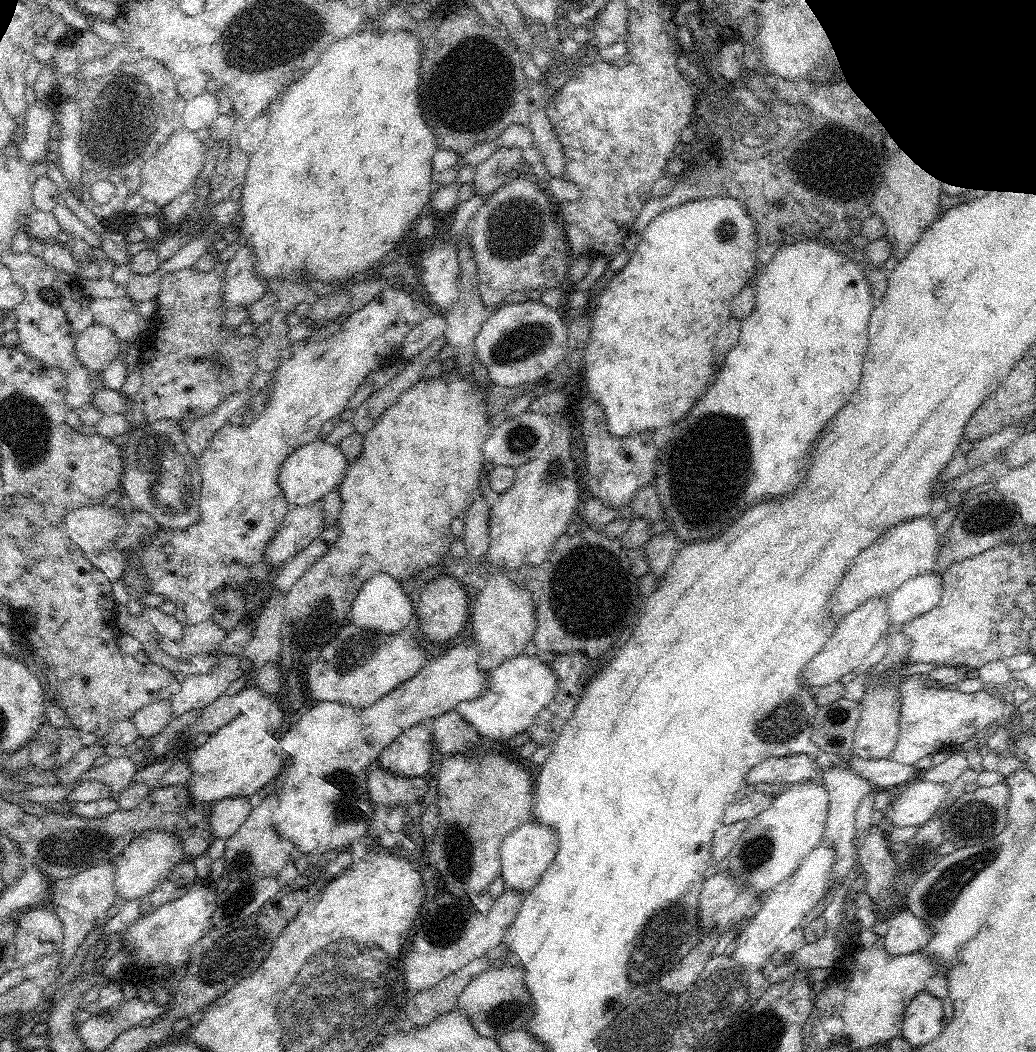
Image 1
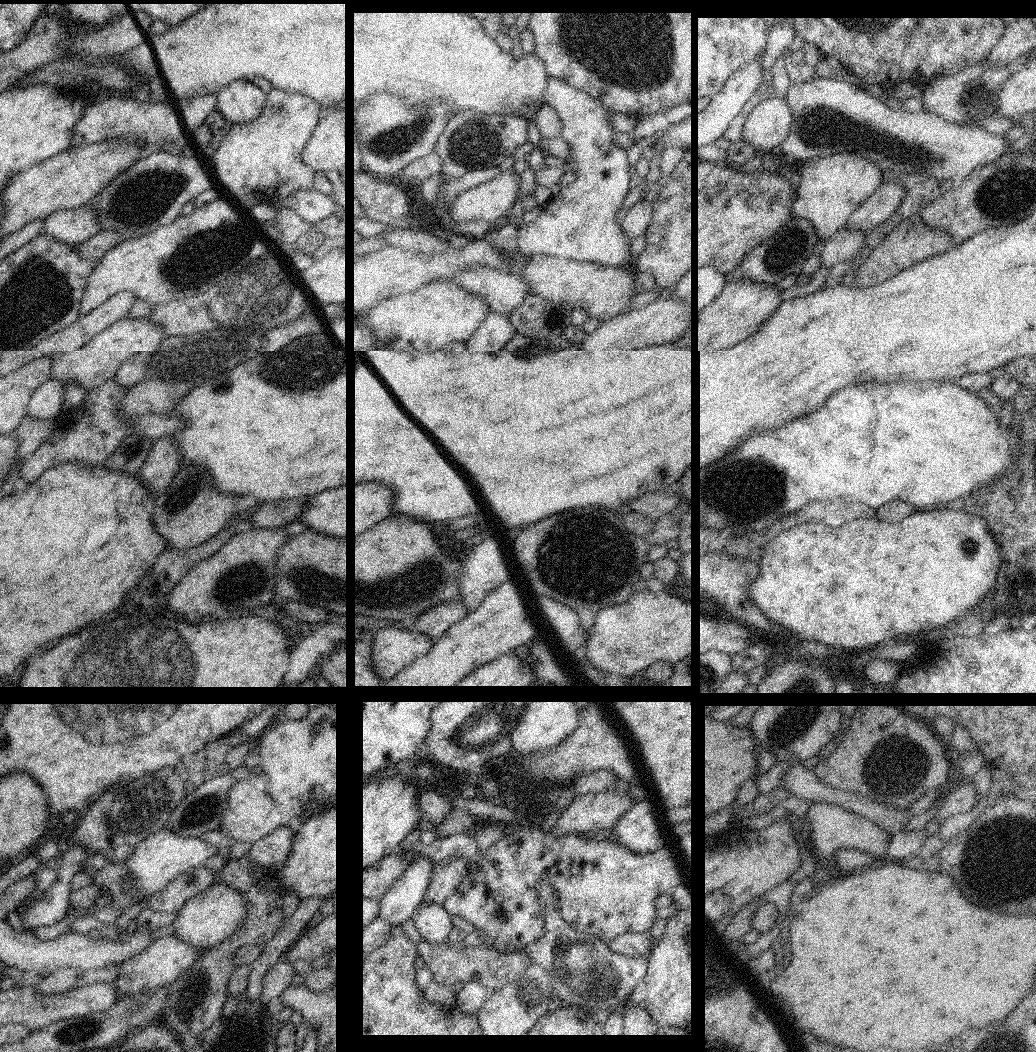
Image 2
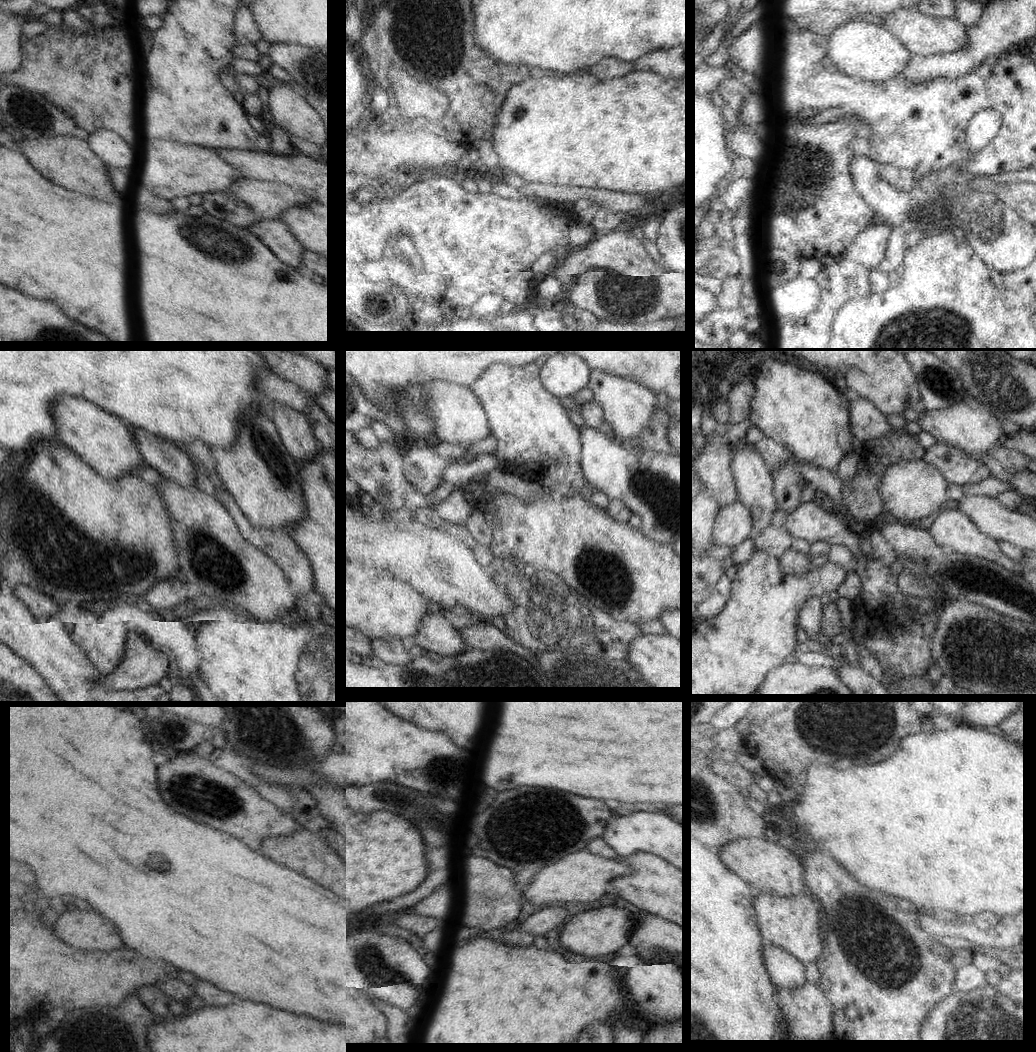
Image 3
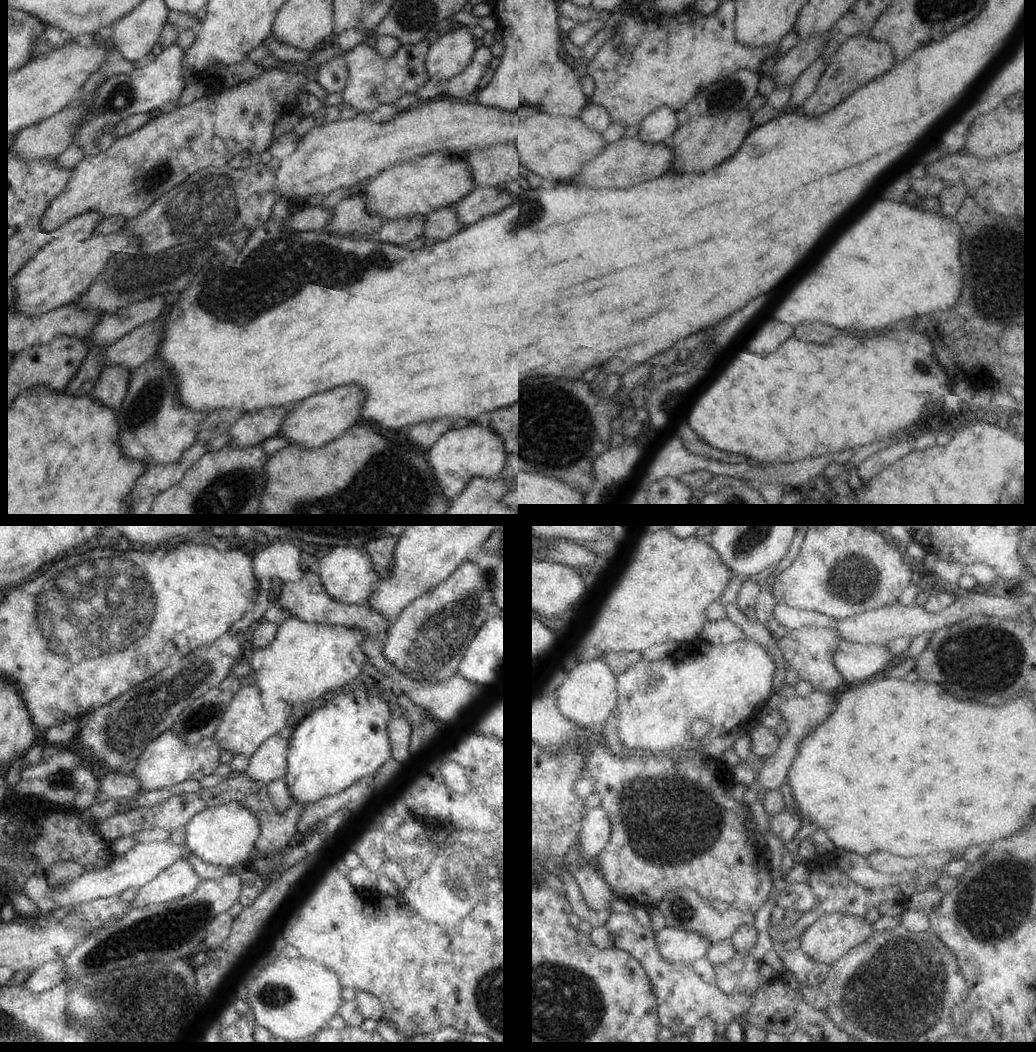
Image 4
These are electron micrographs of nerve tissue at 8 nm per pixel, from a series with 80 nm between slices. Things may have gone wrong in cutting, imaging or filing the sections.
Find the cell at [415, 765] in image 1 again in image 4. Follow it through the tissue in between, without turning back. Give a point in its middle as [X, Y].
[347, 576]

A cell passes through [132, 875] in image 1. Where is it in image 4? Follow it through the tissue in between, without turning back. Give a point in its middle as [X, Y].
[224, 835]

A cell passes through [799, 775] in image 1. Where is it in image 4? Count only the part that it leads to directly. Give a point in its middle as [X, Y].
[480, 203]

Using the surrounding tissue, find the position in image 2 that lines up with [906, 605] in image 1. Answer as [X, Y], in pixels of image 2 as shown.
[680, 296]

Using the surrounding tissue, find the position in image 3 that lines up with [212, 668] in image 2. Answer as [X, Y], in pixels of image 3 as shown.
[282, 677]

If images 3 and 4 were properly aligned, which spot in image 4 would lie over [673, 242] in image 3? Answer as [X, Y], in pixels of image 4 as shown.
[778, 534]

